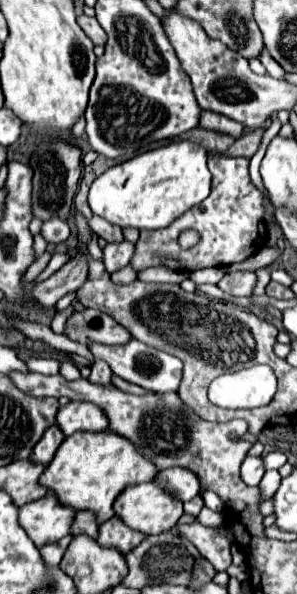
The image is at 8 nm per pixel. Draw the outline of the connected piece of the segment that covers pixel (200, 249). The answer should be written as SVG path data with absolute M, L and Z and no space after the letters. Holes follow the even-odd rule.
M212 152L208 156L208 168L212 172L212 192L202 204L188 210L168 228L140 230L136 252L130 260L130 266L136 272L152 266L168 266L178 272L194 272L212 266L230 266L234 262L244 262L246 258L254 256L258 250L266 246L268 228L264 222L264 198L262 192L250 180L248 160L224 156L222 152ZM186 228L194 228L200 232L200 242L190 250L182 250L178 244L178 234Z

